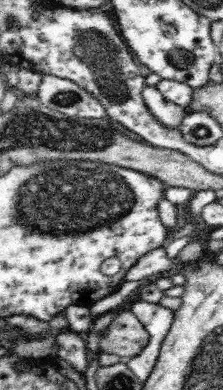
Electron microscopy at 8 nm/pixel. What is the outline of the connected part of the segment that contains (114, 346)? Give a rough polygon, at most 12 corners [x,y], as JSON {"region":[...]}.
{"region":[[122,310],[98,335],[98,353],[132,358],[148,342],[141,322]]}

